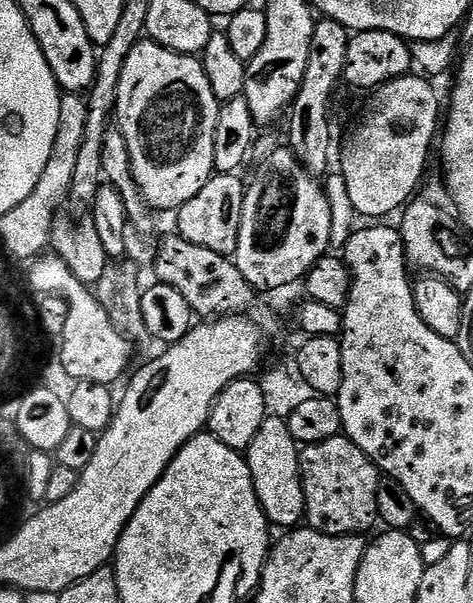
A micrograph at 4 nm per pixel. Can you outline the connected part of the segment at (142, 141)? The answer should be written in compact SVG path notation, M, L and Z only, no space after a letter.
M141 39L126 57L118 81L114 117L120 120L118 127L122 135L126 135L126 147L130 147L134 179L153 210L180 210L216 173L214 127L218 127L221 104L210 87L210 79L206 79L204 63L199 56L187 57L162 47L157 41Z

